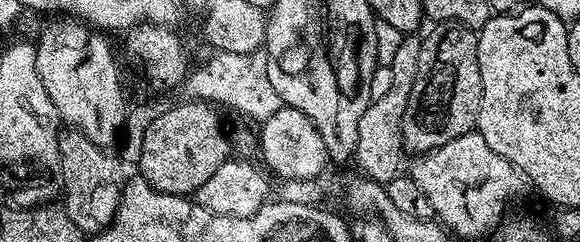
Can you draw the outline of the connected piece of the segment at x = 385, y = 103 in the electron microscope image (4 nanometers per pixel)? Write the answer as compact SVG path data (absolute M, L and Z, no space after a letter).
M409 34L404 37L399 50L396 51L394 61L389 65L391 70L391 87L383 98L372 101L367 110L363 110L363 118L359 118L359 136L355 164L360 171L380 184L388 184L394 176L402 171L401 152L401 123L403 114L407 114L407 102L411 98L411 86L415 82L415 74L419 72L419 54L421 53L422 37Z

